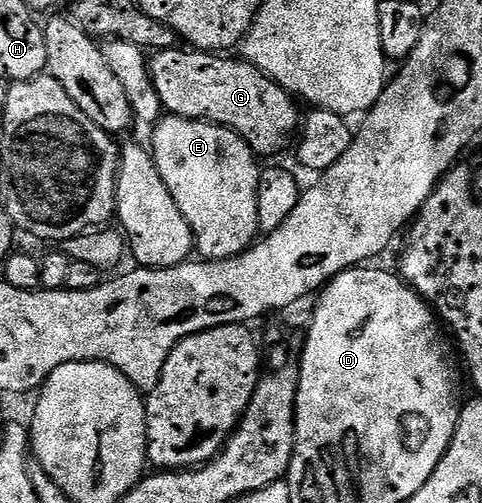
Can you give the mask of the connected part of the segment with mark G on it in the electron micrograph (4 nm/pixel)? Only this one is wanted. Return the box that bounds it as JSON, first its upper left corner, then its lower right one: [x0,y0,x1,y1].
[149,45,301,157]

